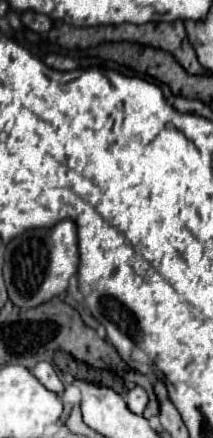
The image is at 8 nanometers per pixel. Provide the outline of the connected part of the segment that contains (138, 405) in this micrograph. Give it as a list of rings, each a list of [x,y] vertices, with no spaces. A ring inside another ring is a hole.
[[[135,386],[133,390],[127,392],[125,400],[127,400],[127,406],[129,406],[131,412],[135,412],[135,414],[143,414],[143,410],[147,408],[147,402],[149,402],[149,394],[147,394],[145,388]]]

